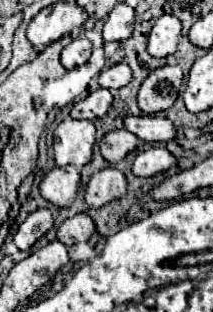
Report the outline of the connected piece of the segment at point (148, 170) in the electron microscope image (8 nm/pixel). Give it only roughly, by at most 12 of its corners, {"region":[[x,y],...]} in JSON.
{"region":[[164,146],[136,154],[132,172],[148,178],[176,164]]}

